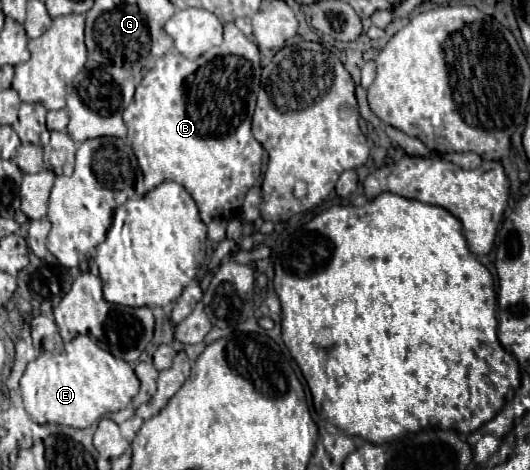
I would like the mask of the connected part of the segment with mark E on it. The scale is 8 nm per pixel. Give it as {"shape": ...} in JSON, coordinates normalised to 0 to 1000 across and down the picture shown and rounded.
{"shape":[[[164,713],[130,726],[126,747],[115,755],[77,751],[51,777],[40,802],[40,845],[66,900],[108,900],[145,913],[172,909],[194,883],[243,866],[258,836],[262,806],[251,781],[187,743]]]}

